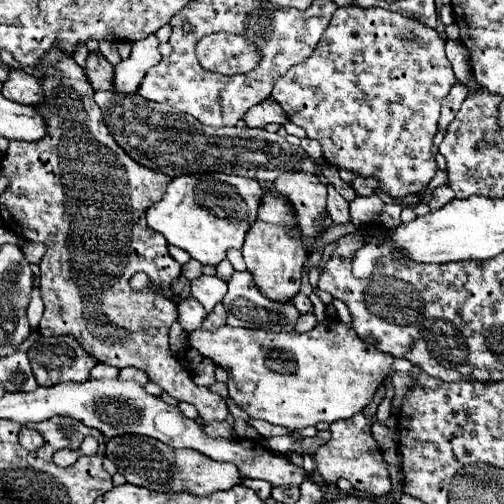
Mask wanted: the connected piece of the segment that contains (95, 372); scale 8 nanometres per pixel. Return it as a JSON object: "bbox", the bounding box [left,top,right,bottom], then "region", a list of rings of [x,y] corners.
{"bbox":[91,362,119,378],"region":[[[101,362],[91,370],[91,378],[117,378],[117,374],[119,374],[117,368],[105,366],[105,364],[101,364]]]}

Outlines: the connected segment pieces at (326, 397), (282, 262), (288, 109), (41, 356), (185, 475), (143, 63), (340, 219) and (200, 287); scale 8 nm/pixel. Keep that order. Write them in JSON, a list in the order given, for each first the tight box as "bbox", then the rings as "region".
[{"bbox":[189,318,393,430],"region":[[[327,318],[311,332],[267,332],[259,328],[233,328],[221,326],[217,332],[195,330],[189,334],[189,346],[211,358],[217,366],[225,366],[229,372],[229,398],[249,414],[249,418],[279,424],[289,430],[315,426],[319,422],[347,420],[361,412],[371,400],[375,390],[391,374],[393,356],[379,352],[371,344],[363,342],[355,330],[341,320]]]},{"bbox":[243,190,307,300],"region":[[[265,190],[261,204],[259,204],[257,220],[245,234],[243,256],[247,262],[247,270],[253,274],[255,284],[269,298],[291,300],[299,292],[301,272],[303,272],[303,264],[307,260],[307,248],[301,240],[297,214],[287,196],[283,196],[283,194],[273,196],[271,192]]]},{"bbox":[271,8,457,198],"region":[[[337,8],[313,56],[289,68],[275,84],[271,98],[281,104],[289,120],[321,142],[323,156],[335,166],[361,176],[377,176],[385,194],[405,198],[427,188],[437,172],[431,142],[437,132],[441,98],[457,82],[445,56],[445,40],[421,20],[383,8]]]},{"bbox":[27,336,97,386],"region":[[[71,336],[41,338],[27,352],[39,386],[55,386],[59,382],[85,382],[89,370],[97,364],[81,344]]]},{"bbox":[107,434,241,496],"region":[[[127,434],[107,440],[107,458],[117,466],[117,472],[125,476],[127,482],[145,486],[157,492],[193,492],[197,496],[207,496],[217,490],[233,488],[241,482],[241,476],[233,464],[213,462],[197,450],[173,450],[155,438]]]},{"bbox":[113,36,161,94],"region":[[[147,36],[141,42],[133,44],[131,56],[121,60],[115,66],[113,74],[113,90],[121,94],[135,94],[145,78],[145,72],[161,62],[161,54],[157,50],[159,40],[155,36]]]},{"bbox":[327,186,351,226],"region":[[[327,186],[329,188],[329,198],[327,198],[327,210],[333,218],[335,224],[339,226],[345,226],[351,222],[351,216],[349,216],[349,202],[337,194],[337,190],[333,186]]]},{"bbox":[191,276,227,312],"region":[[[199,276],[191,280],[191,296],[203,304],[207,312],[215,308],[227,294],[227,282],[219,276]]]}]

